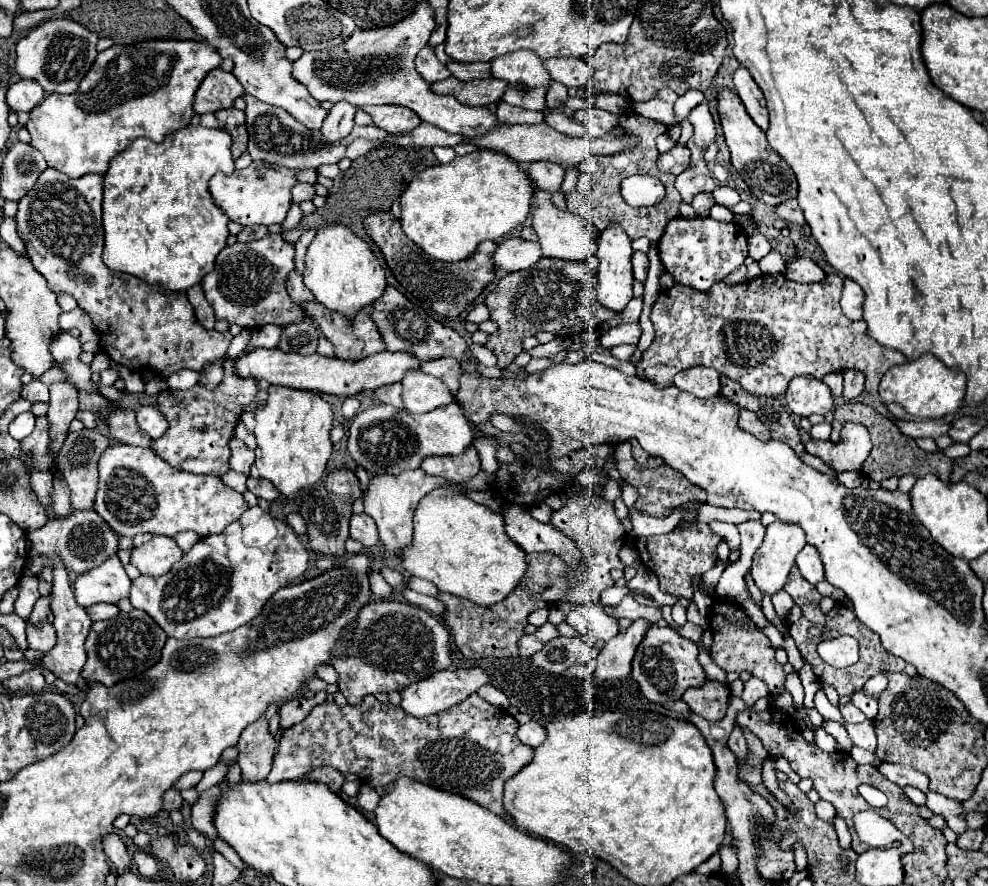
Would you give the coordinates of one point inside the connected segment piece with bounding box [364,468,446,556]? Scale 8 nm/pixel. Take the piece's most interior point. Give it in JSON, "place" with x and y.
{"place":[391,500]}

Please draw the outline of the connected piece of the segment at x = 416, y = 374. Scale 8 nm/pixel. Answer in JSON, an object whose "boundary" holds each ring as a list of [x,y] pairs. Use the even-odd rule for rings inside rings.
{"boundary":[[[418,368],[408,372],[402,384],[402,400],[408,412],[430,412],[454,402],[454,396],[450,394],[448,386],[442,384],[442,380],[436,380],[434,376],[428,376]]]}

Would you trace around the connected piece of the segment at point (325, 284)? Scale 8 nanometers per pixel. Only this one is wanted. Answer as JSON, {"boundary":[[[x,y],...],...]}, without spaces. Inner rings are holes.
{"boundary":[[[326,222],[318,228],[314,240],[308,246],[306,270],[302,276],[316,302],[324,304],[330,310],[338,310],[348,318],[352,318],[360,308],[372,306],[372,302],[380,298],[386,288],[384,268],[374,256],[370,244],[352,234],[348,224],[340,222]]]}

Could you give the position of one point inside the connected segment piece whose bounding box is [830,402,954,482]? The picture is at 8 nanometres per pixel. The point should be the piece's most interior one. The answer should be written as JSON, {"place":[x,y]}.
{"place":[893,454]}

